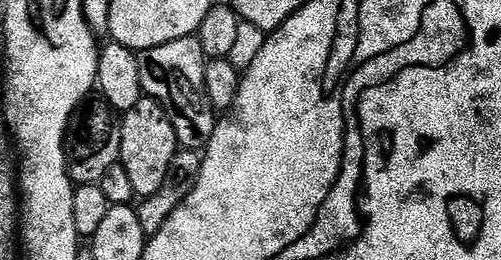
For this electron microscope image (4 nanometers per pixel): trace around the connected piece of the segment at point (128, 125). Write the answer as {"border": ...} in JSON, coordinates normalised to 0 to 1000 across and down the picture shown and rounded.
{"border":[[[269,415],[250,427],[238,450],[244,458],[238,462],[236,485],[232,469],[232,515],[236,500],[234,635],[251,665],[255,696],[263,708],[267,742],[277,765],[301,758],[299,781],[291,792],[287,854],[293,873],[313,877],[347,812],[349,792],[359,773],[359,746],[353,746],[339,715],[327,719],[317,746],[307,746],[321,723],[323,692],[331,677],[331,646],[347,608],[351,546],[343,527],[339,488],[331,481],[329,465],[305,419],[299,423]]]}

